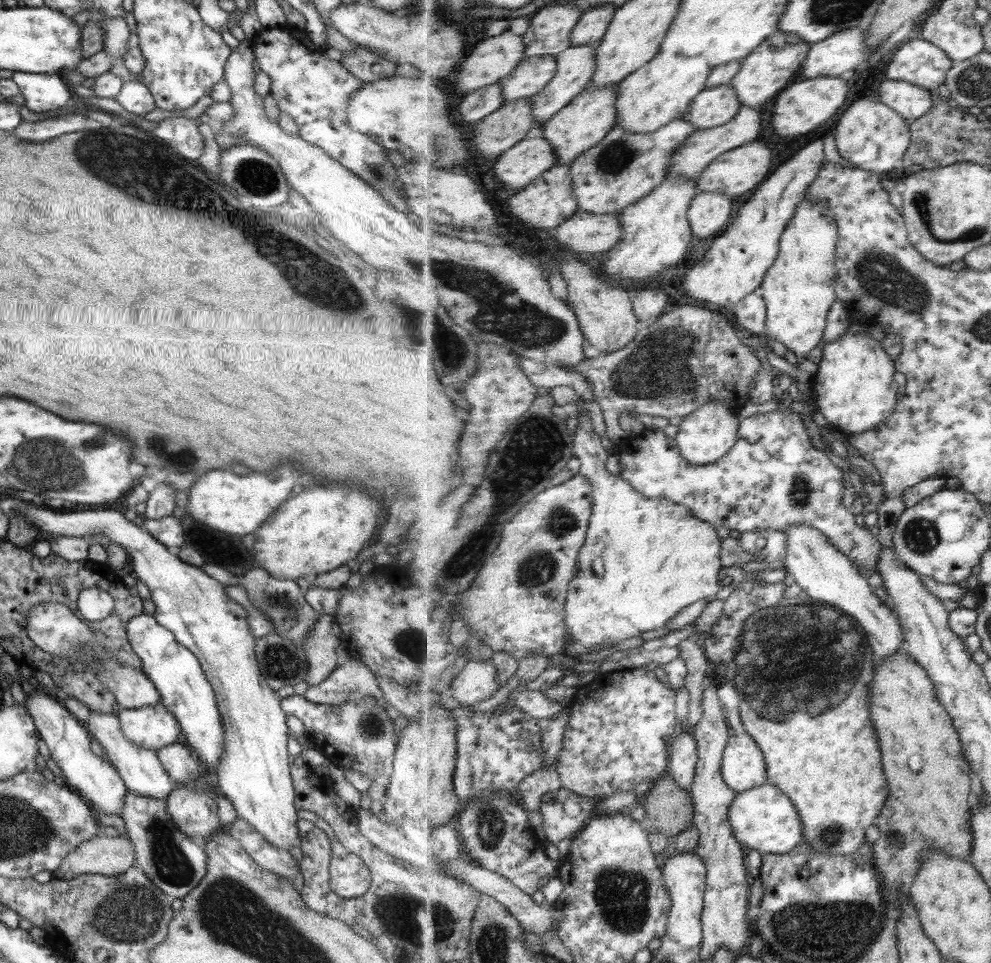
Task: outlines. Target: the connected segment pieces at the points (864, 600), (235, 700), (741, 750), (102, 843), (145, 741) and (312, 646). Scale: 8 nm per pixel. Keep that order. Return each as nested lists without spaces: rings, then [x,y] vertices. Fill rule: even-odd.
[[[797,522],[785,531],[789,536],[786,569],[806,589],[806,594],[837,606],[854,617],[863,626],[879,661],[901,652],[903,626],[900,618],[892,614],[892,608],[876,594],[866,577],[860,574],[855,562],[841,552],[821,530],[807,522]]]
[[[24,504],[12,505],[13,515],[22,515],[41,533],[42,538],[50,536],[86,537],[106,535],[112,544],[120,544],[130,558],[128,570],[133,576],[148,586],[152,602],[156,609],[153,617],[156,622],[170,630],[178,641],[200,661],[208,682],[216,695],[216,704],[222,715],[223,740],[222,756],[218,760],[216,790],[228,799],[236,810],[237,816],[246,820],[250,826],[262,834],[268,842],[287,851],[298,845],[302,836],[298,836],[298,809],[294,806],[294,785],[290,777],[290,766],[293,758],[288,754],[288,738],[291,732],[286,719],[287,714],[281,707],[281,697],[264,678],[255,653],[255,637],[248,627],[248,612],[236,601],[228,597],[225,585],[210,577],[200,567],[182,562],[172,550],[158,542],[154,536],[146,532],[141,524],[128,521],[124,514],[112,509],[74,510],[74,512],[50,512]]]
[[[750,733],[734,735],[725,753],[722,774],[738,793],[769,784],[766,756]]]
[[[102,834],[81,842],[51,874],[62,881],[72,881],[83,874],[118,877],[136,866],[133,844],[126,836],[106,837]]]
[[[161,700],[154,706],[122,709],[117,717],[126,738],[136,746],[146,747],[146,750],[156,752],[158,748],[182,739],[180,723]]]
[[[320,615],[303,640],[309,664],[305,678],[308,686],[316,686],[327,679],[341,661],[336,648],[342,644],[342,632],[335,617],[335,615]]]

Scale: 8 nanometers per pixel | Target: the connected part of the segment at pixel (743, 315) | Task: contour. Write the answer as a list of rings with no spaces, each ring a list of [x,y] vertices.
[[[760,292],[750,294],[744,301],[734,306],[737,322],[760,340],[767,334],[768,304]]]

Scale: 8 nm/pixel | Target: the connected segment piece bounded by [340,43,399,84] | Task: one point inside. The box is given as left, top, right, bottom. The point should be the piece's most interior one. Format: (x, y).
(363, 64)

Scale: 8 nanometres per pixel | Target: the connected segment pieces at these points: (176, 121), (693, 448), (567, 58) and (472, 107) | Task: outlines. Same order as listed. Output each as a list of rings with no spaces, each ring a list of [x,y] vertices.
[[[170,117],[158,122],[154,134],[178,155],[189,160],[198,160],[204,154],[204,140],[198,130],[199,122],[185,117]]]
[[[710,402],[690,417],[684,418],[679,425],[677,441],[679,442],[682,454],[693,463],[707,465],[722,460],[726,454],[737,445],[741,430],[741,421],[737,412],[732,412],[728,404],[720,402]]]
[[[596,46],[572,47],[560,53],[557,56],[559,62],[559,71],[553,81],[536,96],[533,96],[532,108],[534,108],[535,122],[540,125],[546,125],[556,114],[570,106],[572,101],[576,100],[592,84],[594,75],[598,70]]]
[[[491,84],[459,99],[459,114],[468,125],[476,126],[487,116],[498,112],[507,101],[503,84]]]

